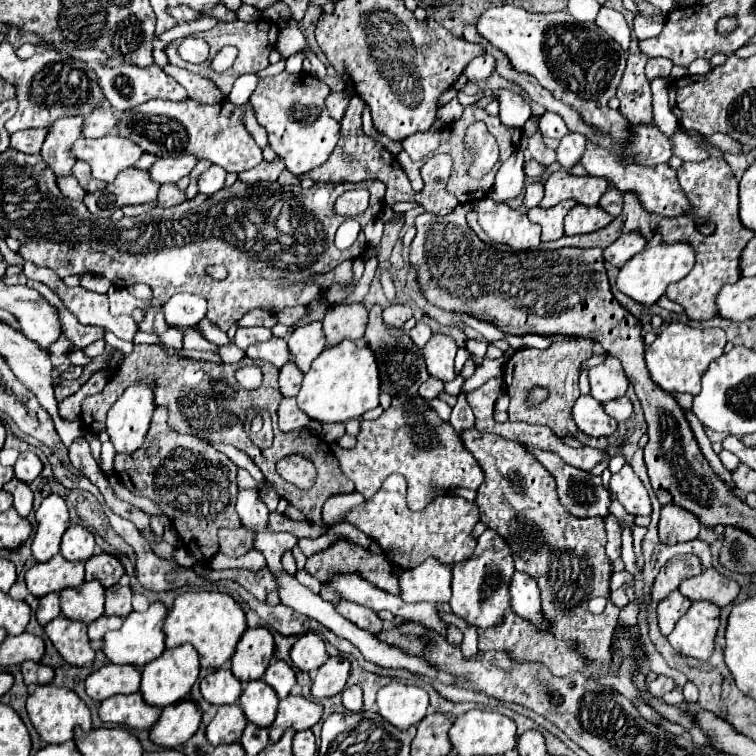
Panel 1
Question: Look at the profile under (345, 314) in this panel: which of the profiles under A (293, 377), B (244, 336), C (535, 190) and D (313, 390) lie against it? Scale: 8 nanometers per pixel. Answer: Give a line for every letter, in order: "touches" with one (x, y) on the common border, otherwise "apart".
A: apart
B: apart
C: apart
D: touches (343, 339)

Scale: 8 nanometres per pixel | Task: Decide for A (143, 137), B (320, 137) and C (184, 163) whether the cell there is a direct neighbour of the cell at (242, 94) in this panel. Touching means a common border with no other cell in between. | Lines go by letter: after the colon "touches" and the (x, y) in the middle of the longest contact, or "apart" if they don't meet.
A: touches (236, 103)
B: touches (254, 90)
C: apart

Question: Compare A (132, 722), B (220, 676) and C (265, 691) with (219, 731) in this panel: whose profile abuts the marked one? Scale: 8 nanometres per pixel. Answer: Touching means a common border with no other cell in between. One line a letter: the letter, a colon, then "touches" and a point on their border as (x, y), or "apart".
A: apart
B: touches (227, 703)
C: touches (243, 712)

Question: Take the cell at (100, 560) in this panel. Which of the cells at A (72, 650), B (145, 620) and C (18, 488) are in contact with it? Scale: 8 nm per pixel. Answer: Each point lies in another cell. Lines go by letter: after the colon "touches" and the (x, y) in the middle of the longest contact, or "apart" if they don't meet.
A: apart
B: apart
C: apart

